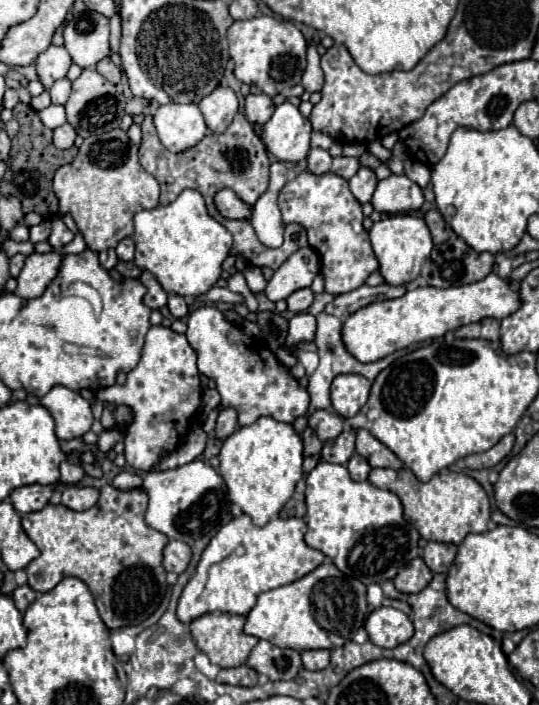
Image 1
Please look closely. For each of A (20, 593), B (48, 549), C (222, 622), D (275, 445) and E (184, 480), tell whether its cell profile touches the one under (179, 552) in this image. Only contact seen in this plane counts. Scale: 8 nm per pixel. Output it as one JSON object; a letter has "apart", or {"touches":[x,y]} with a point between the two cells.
{"A":"apart","B":{"touches":[163,557]},"C":"apart","D":"apart","E":{"touches":[182,541]}}

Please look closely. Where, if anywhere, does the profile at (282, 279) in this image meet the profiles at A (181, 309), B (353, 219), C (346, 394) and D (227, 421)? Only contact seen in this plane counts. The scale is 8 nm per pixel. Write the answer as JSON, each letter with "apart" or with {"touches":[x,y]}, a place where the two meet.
{"A":"apart","B":{"touches":[318,256]},"C":"apart","D":"apart"}

